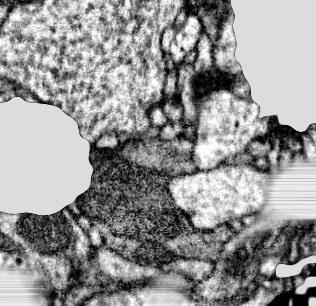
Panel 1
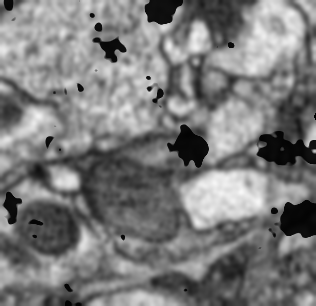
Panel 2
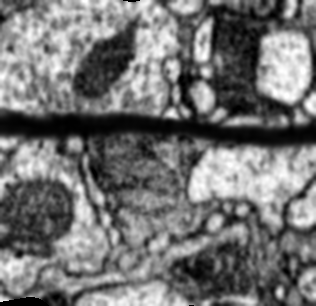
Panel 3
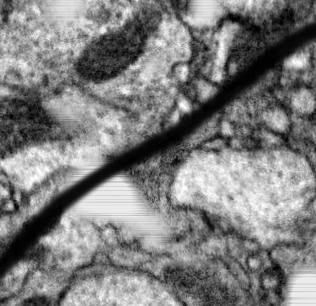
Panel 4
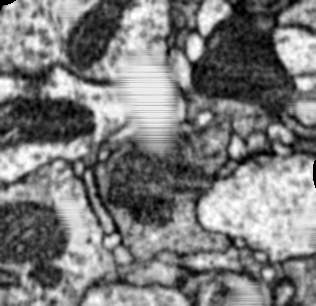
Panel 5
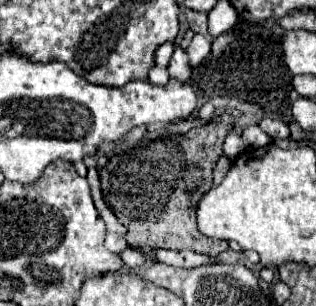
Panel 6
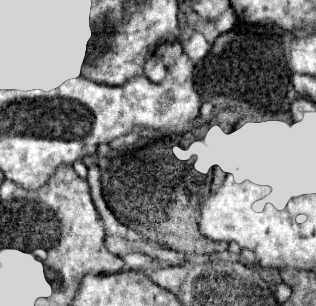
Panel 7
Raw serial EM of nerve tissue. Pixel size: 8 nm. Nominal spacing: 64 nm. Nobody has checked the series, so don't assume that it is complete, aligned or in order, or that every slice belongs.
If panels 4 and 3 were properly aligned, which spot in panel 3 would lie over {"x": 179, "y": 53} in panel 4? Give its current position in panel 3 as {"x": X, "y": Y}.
{"x": 167, "y": 48}

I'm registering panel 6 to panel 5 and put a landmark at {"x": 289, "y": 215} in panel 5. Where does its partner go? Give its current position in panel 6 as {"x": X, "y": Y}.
{"x": 282, "y": 212}

